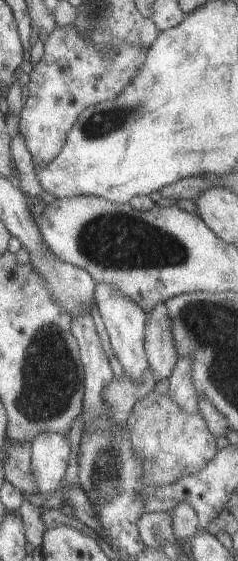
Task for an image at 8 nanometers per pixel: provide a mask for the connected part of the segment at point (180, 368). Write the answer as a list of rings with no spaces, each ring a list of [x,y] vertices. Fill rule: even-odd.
[[[178,356],[167,379],[166,395],[186,413],[196,412],[199,397],[191,377],[190,357]]]

